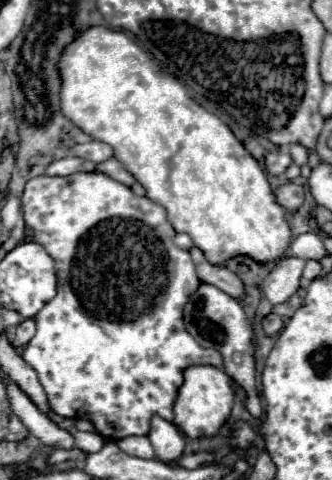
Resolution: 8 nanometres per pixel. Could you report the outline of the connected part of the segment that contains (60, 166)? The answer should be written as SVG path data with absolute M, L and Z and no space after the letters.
M79 159L79 161L55 161L47 167L47 175L71 175L77 171L95 171L95 165L91 161Z

